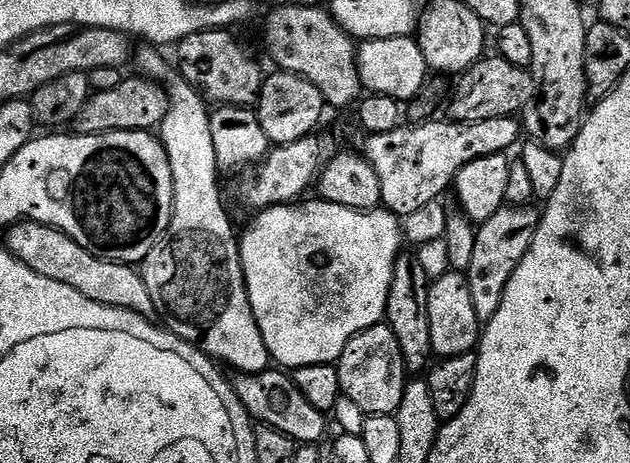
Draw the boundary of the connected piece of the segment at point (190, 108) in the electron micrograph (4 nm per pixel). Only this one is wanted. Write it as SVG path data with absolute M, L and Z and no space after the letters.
M141 47L145 49L136 50L135 65L137 61L136 72L145 77L146 80L156 81L165 89L168 95L169 109L167 115L161 121L159 126L159 140L165 149L165 154L168 156L168 163L172 171L173 181L173 214L171 219L165 225L165 233L161 236L161 241L145 256L143 264L140 266L139 272L145 280L147 291L151 295L151 303L153 304L154 314L163 322L164 328L170 333L174 333L177 337L181 337L189 345L196 347L200 352L204 353L206 358L212 359L214 362L220 363L222 366L230 365L233 369L238 369L236 372L241 375L251 373L264 373L270 368L271 358L267 351L267 343L263 343L263 335L259 331L259 323L255 319L255 315L251 311L251 303L248 299L248 291L245 286L245 276L243 275L243 267L241 266L241 247L239 244L238 234L233 234L233 221L229 218L229 213L225 210L225 201L221 198L221 189L219 187L219 179L217 173L220 174L221 168L218 163L218 157L215 155L214 139L211 136L210 125L210 108L204 97L182 74L173 66L165 62L165 57L160 48L157 47Z

